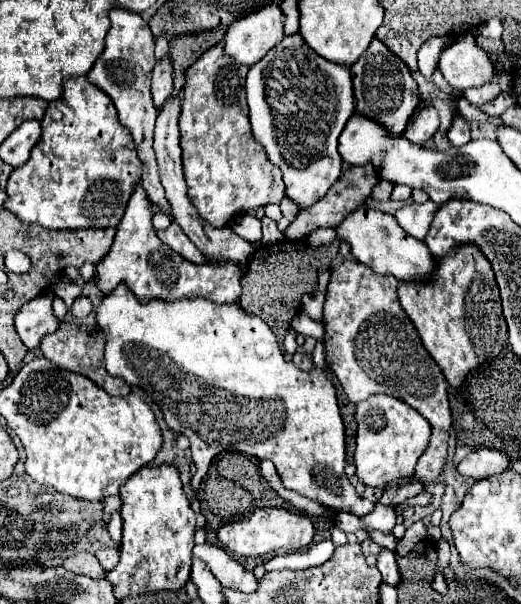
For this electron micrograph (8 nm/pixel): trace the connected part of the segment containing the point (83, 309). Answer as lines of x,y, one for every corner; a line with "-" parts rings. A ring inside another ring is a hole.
80,296
80,298
76,298
74,300
74,306
72,306
72,316
74,318
78,318
78,320
82,320
82,318
86,318
88,314
92,314
92,302
86,298
86,296

